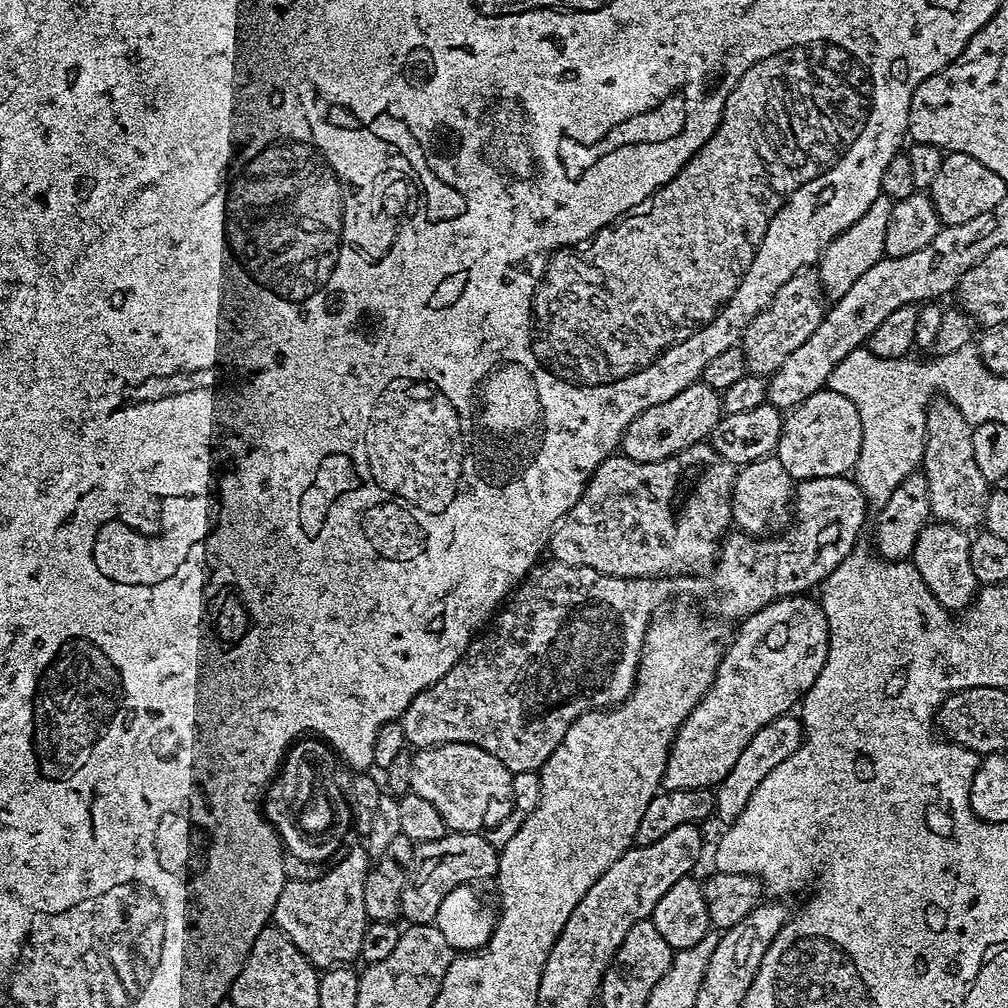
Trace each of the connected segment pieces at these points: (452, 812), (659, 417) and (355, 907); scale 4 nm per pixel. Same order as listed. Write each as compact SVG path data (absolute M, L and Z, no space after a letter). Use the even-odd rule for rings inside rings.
M450 742L422 748L413 751L412 764L411 792L418 794L418 798L426 798L442 814L449 832L480 832L485 827L488 807L503 796L505 799L512 790L512 771L502 766L494 754L486 754L482 746Z
M703 382L691 384L686 386L686 390L674 394L674 398L666 398L666 402L658 402L658 406L642 410L642 414L626 426L619 451L634 462L665 460L690 446L705 443L711 437L714 426L718 426L721 415L721 393Z
M363 846L352 849L332 866L314 881L285 879L282 894L278 894L278 902L272 911L275 927L284 931L286 938L302 950L304 957L317 970L351 965L352 959L355 961L360 955L362 934L370 923L362 895L370 867L368 849Z

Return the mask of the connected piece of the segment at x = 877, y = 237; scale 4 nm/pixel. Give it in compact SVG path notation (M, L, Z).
M881 194L870 202L870 208L856 222L851 224L844 232L833 236L832 240L820 254L818 261L818 271L820 283L829 301L835 302L870 270L884 256L884 246L886 244L886 222L890 222L890 210L893 201L889 196Z

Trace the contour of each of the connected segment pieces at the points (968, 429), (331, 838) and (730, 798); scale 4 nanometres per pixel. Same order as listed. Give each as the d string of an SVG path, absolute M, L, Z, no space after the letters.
M936 398L928 405L922 471L929 483L931 515L961 530L975 529L983 521L984 503L990 495L990 482L982 478L978 462L974 462L972 430L973 425L962 418L951 400Z
M300 738L284 753L276 775L267 785L262 797L262 811L268 823L276 829L276 835L280 837L283 847L293 857L309 860L314 864L328 859L331 861L338 853L343 836L350 829L348 798L342 788L336 785L336 764L338 765L338 760L333 749L323 739Z
M785 714L774 718L774 722L766 722L766 726L762 726L762 730L758 730L758 734L750 738L746 750L742 750L742 754L738 757L738 762L734 762L734 770L730 770L730 774L726 774L724 781L716 785L714 789L715 815L721 816L724 822L737 820L746 802L754 794L754 790L758 790L758 786L766 778L766 774L770 774L774 766L786 762L786 758L790 758L794 750L798 750L803 743L804 725L795 715Z

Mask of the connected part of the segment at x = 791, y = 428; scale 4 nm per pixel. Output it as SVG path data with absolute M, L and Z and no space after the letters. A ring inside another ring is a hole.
M821 390L810 394L810 398L803 400L801 404L796 405L784 416L784 425L782 426L782 434L778 438L778 446L774 453L782 462L782 466L786 466L786 474L792 476L793 481L809 480L810 478L826 478L827 476L843 476L851 473L858 462L858 454L862 450L862 418L858 418L858 410L854 406L854 402L850 402L850 398L842 398L842 394L831 390Z

